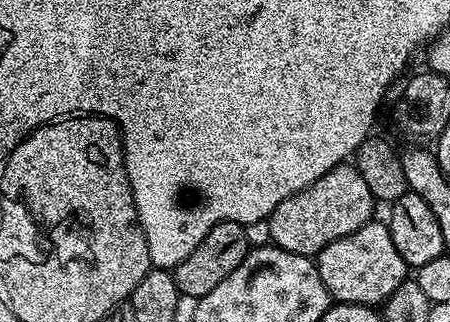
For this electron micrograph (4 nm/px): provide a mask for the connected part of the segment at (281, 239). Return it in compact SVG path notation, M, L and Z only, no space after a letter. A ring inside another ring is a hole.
M345 162L318 178L318 182L306 186L306 190L283 200L272 211L268 217L270 238L276 247L290 250L290 254L315 257L330 242L358 230L373 219L372 207L374 201L370 186L366 186L366 178L362 178L351 163Z

